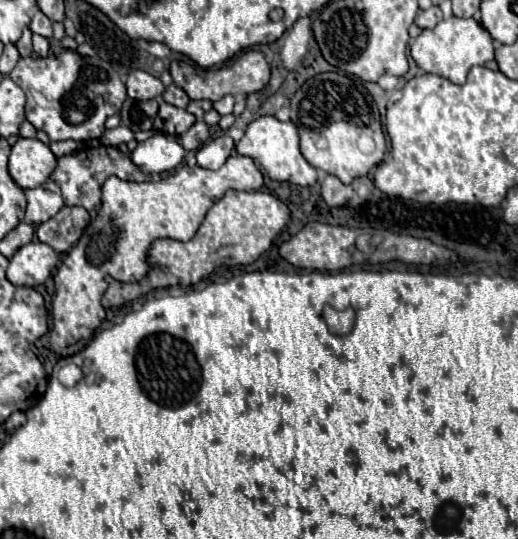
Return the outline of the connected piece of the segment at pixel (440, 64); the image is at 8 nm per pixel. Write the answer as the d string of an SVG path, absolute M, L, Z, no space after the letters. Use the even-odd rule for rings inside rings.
M453 16L449 20L441 20L435 28L421 30L421 34L411 42L409 52L423 72L437 74L453 84L463 84L473 66L483 66L493 60L493 40L477 20Z

